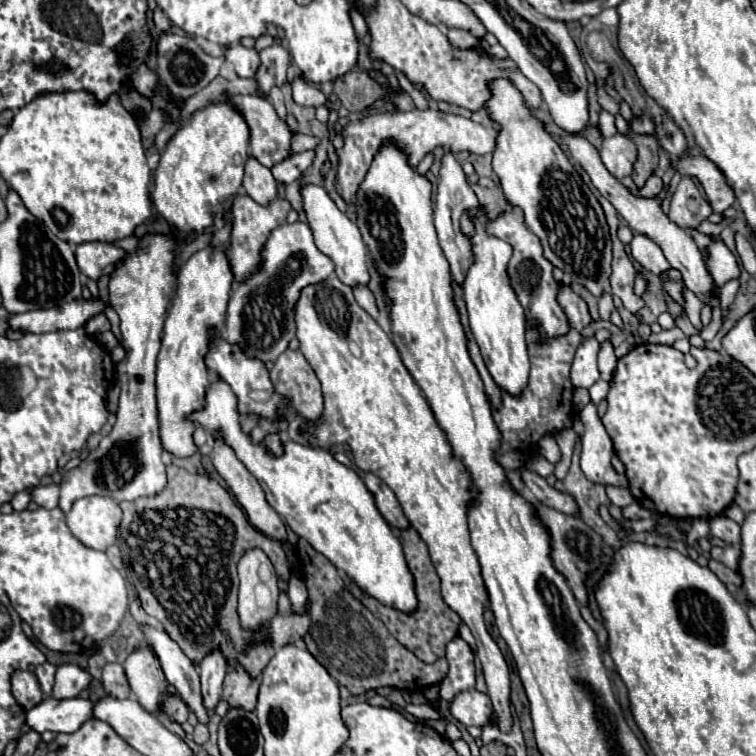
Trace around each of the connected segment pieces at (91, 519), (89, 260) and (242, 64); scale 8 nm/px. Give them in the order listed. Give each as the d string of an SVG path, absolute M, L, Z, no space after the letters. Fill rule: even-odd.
M86 496L66 514L70 532L88 548L106 550L116 542L122 520L120 504L108 496Z
M86 242L78 244L74 254L78 268L84 276L90 276L92 280L98 280L102 274L110 274L114 270L114 264L118 262L118 256L122 256L122 248L114 244L102 244L102 242Z
M242 44L228 46L224 58L234 64L234 70L240 78L252 78L258 70L258 52L254 48L244 48Z

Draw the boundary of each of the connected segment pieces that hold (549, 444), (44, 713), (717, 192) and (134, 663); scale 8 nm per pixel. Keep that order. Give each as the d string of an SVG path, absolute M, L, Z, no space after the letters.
M544 436L544 438L540 440L540 454L552 464L560 461L562 454L560 454L560 448L558 448L554 436Z
M82 698L70 700L42 700L26 712L26 724L34 732L76 732L88 718L92 718L92 702Z
M704 154L680 158L674 166L682 176L698 178L714 212L724 212L736 202L736 194L728 184L724 172Z
M142 644L126 658L124 670L128 674L130 690L138 698L140 706L146 712L156 714L160 710L160 698L162 698L162 688L166 684L166 678L154 652L150 652L150 648Z

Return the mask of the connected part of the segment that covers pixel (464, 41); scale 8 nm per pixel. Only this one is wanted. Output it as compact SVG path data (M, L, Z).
M450 28L450 30L446 30L446 36L448 36L448 40L450 40L454 46L458 46L458 48L474 48L474 46L478 46L478 42L480 42L472 32L460 30L460 28Z

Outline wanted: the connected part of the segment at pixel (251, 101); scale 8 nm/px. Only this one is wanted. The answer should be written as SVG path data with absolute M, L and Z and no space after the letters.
M228 96L234 108L244 116L250 130L250 156L272 168L290 154L292 132L276 116L272 104L258 96Z

